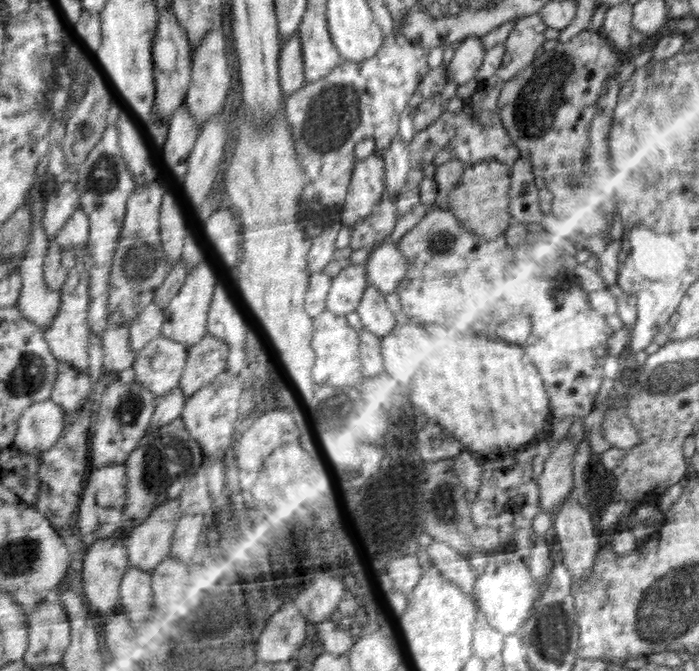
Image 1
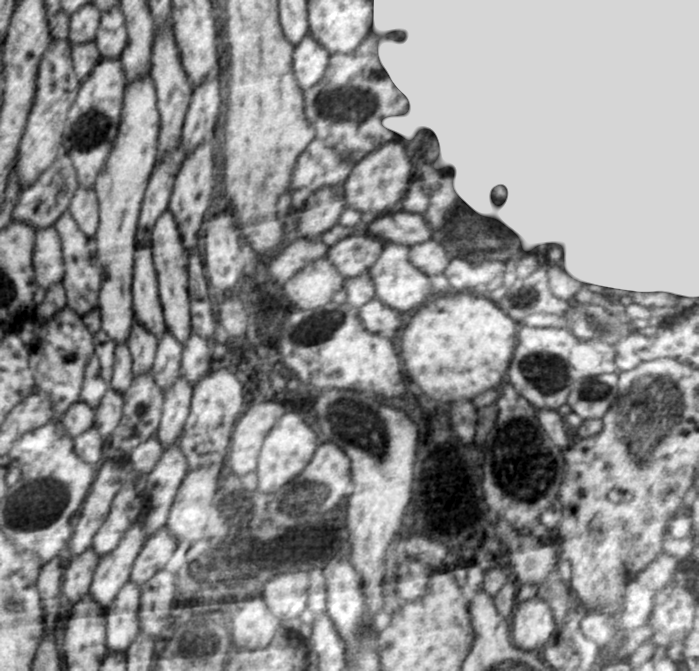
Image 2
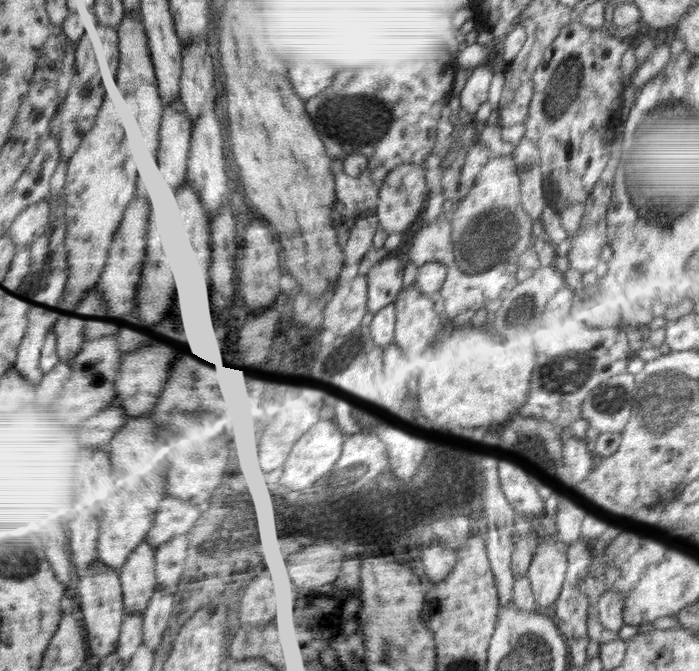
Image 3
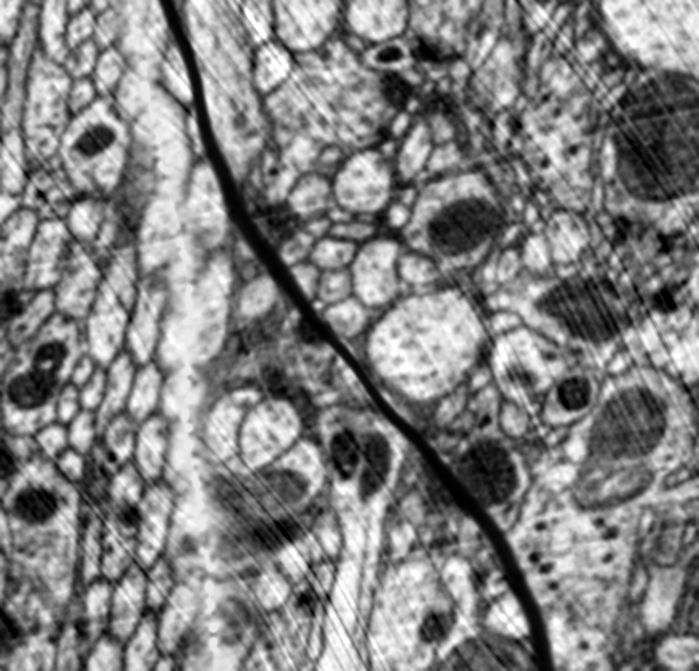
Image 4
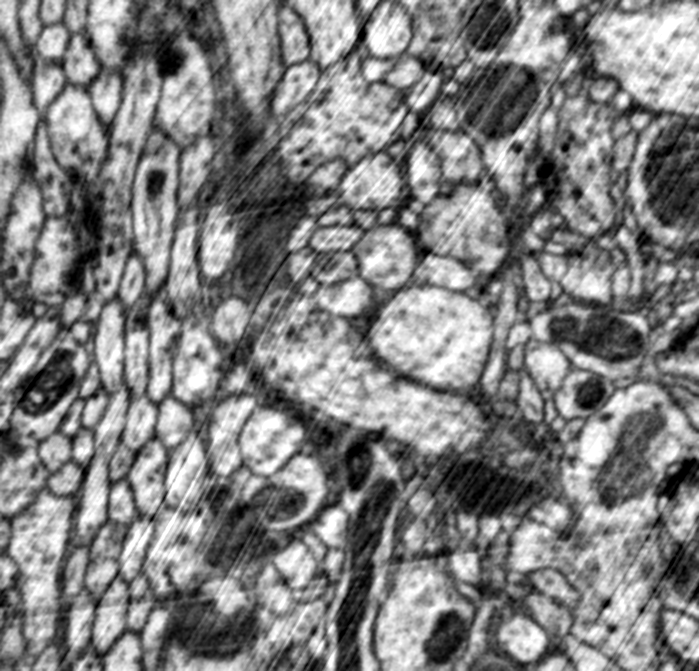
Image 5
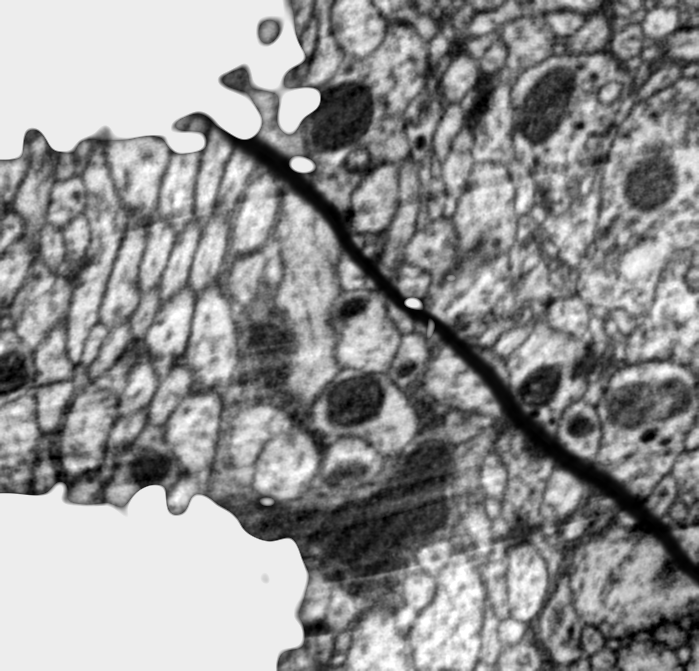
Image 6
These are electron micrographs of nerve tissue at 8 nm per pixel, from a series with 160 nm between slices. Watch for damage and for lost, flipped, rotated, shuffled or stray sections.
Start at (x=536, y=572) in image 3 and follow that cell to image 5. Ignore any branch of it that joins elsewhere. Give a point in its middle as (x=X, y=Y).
(x=523, y=640)

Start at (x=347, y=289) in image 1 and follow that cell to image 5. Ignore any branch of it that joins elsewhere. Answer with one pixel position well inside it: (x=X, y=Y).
(x=335, y=238)

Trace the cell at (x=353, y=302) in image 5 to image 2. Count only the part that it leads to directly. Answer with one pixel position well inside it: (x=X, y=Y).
(x=377, y=317)

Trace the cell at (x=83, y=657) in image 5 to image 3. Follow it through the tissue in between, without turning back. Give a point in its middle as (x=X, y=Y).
(x=104, y=608)

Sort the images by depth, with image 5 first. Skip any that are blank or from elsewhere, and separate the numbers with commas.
5, 4, 2, 3, 6, 1

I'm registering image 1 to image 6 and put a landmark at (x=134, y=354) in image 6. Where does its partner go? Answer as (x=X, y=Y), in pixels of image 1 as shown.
(x=151, y=361)

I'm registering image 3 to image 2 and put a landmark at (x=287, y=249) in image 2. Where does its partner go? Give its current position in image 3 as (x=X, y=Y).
(x=327, y=265)

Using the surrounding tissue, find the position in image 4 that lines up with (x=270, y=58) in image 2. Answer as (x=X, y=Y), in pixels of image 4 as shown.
(x=238, y=55)

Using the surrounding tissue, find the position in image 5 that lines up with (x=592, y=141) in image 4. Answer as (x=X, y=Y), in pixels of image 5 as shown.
(x=614, y=173)

